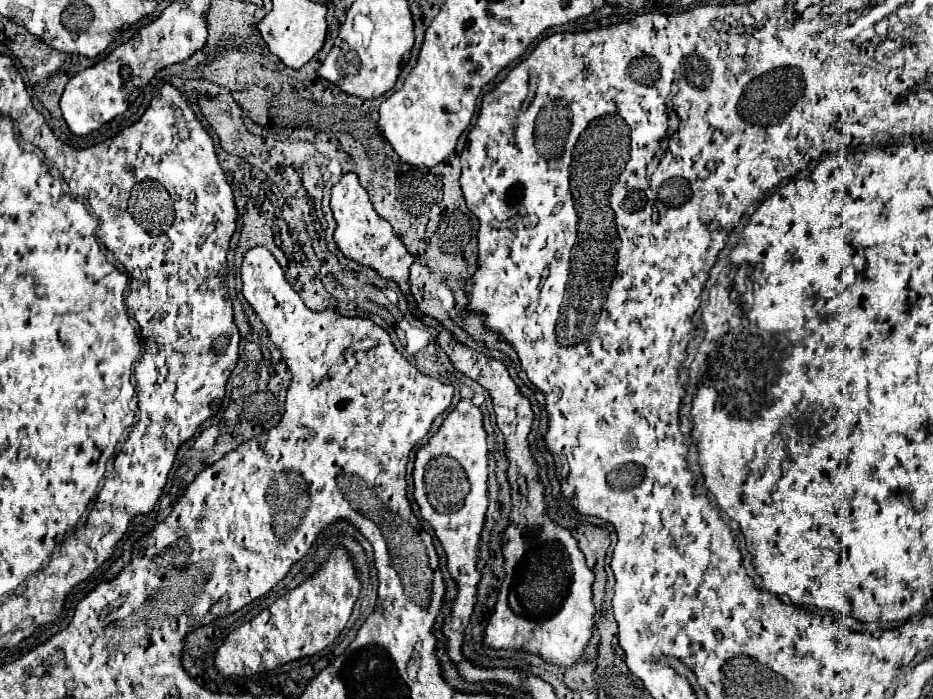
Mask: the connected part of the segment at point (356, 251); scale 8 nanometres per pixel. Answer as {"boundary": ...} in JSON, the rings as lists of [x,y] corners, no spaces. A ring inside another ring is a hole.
{"boundary":[[[346,173],[332,189],[330,189],[330,209],[336,219],[336,231],[334,231],[334,241],[338,249],[344,253],[346,259],[354,259],[360,265],[366,265],[370,269],[376,269],[376,273],[382,279],[392,279],[398,283],[400,291],[406,295],[406,301],[410,303],[410,309],[416,307],[416,301],[410,295],[410,285],[408,285],[408,269],[414,261],[414,257],[408,253],[400,237],[392,231],[392,225],[384,221],[382,217],[376,215],[368,191],[360,185],[356,173]]]}

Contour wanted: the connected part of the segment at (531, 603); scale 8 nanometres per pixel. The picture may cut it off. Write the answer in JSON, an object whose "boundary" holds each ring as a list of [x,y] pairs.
{"boundary":[[[438,327],[438,331],[440,333],[436,343],[448,353],[454,367],[472,377],[476,383],[484,385],[492,395],[496,423],[506,439],[506,475],[512,487],[512,511],[508,517],[510,523],[500,541],[506,577],[502,581],[496,607],[486,621],[482,643],[492,649],[522,649],[526,653],[540,655],[540,659],[546,663],[572,667],[584,659],[584,649],[594,629],[594,573],[586,567],[570,531],[554,523],[546,513],[544,485],[536,477],[536,463],[526,439],[534,419],[532,405],[526,397],[520,395],[502,361],[486,359],[482,353],[456,343],[454,337],[442,327]]]}

